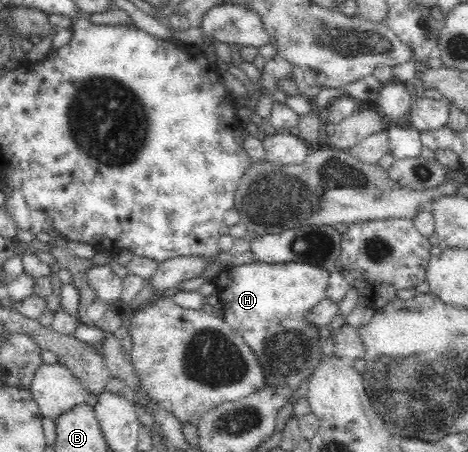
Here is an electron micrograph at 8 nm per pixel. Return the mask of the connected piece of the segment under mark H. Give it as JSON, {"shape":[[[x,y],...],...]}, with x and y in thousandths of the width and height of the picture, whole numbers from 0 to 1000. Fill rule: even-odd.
{"shape":[[[547,575],[534,584],[504,588],[489,584],[481,597],[462,606],[453,624],[468,655],[476,708],[500,730],[526,763],[538,772],[566,830],[568,852],[615,852],[632,863],[654,850],[667,832],[671,812],[699,781],[699,750],[679,743],[679,728],[654,710],[654,690],[671,684],[697,655],[705,600],[650,580],[568,582]]]}

